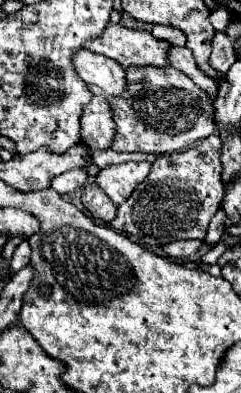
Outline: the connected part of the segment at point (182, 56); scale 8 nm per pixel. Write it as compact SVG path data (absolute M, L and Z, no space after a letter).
M171 46L169 52L167 52L167 60L173 68L185 72L199 88L205 88L205 92L209 92L209 96L217 96L217 84L203 74L203 70L195 64L193 60L193 54L189 52L189 48L185 46Z

